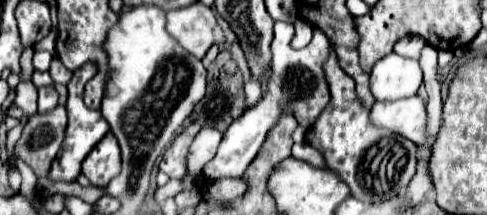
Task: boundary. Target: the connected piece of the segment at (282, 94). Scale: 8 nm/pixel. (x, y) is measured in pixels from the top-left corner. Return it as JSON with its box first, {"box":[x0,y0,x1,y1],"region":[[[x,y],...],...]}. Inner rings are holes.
{"box":[202,22,332,180],"region":[[[276,22],[274,42],[272,42],[272,72],[268,76],[266,92],[224,132],[224,138],[220,142],[214,160],[210,160],[202,170],[206,180],[208,178],[216,180],[224,176],[240,178],[244,170],[250,166],[250,162],[256,158],[270,130],[278,124],[278,118],[282,118],[284,114],[292,114],[302,128],[310,128],[316,122],[316,118],[322,114],[322,110],[328,106],[330,90],[326,82],[324,62],[328,62],[332,52],[330,40],[320,30],[314,30],[312,42],[302,50],[294,50],[290,46],[292,36],[294,36],[294,26],[290,22]]]}

